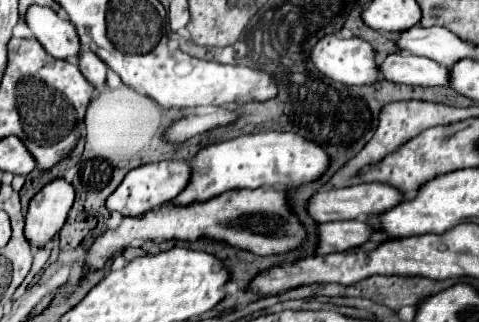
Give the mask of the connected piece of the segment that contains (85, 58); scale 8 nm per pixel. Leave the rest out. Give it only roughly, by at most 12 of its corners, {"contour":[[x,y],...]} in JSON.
{"contour":[[81,50],[77,66],[93,84],[103,86],[107,66],[91,50]]}

